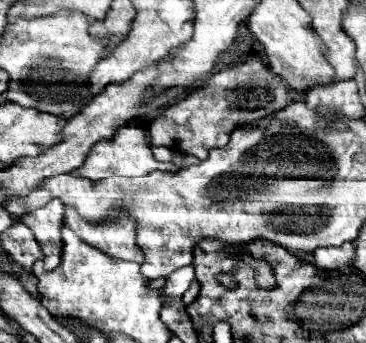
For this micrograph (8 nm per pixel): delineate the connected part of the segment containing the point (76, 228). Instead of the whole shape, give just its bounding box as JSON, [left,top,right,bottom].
[65,208,143,264]

